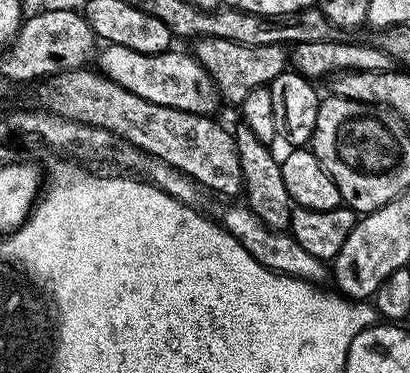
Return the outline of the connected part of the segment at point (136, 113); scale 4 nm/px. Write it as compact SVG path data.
M89 67L51 75L38 87L38 104L51 114L109 129L141 150L181 169L206 190L237 196L242 192L243 174L235 136L228 128L226 130L215 122L217 120L214 118L173 109L171 106L153 105Z

